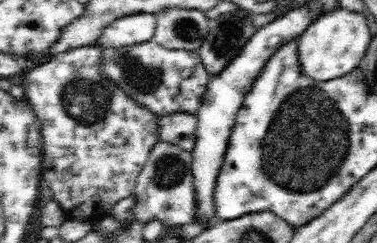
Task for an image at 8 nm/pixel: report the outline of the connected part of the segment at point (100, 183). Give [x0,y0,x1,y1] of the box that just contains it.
[20,46,159,220]

